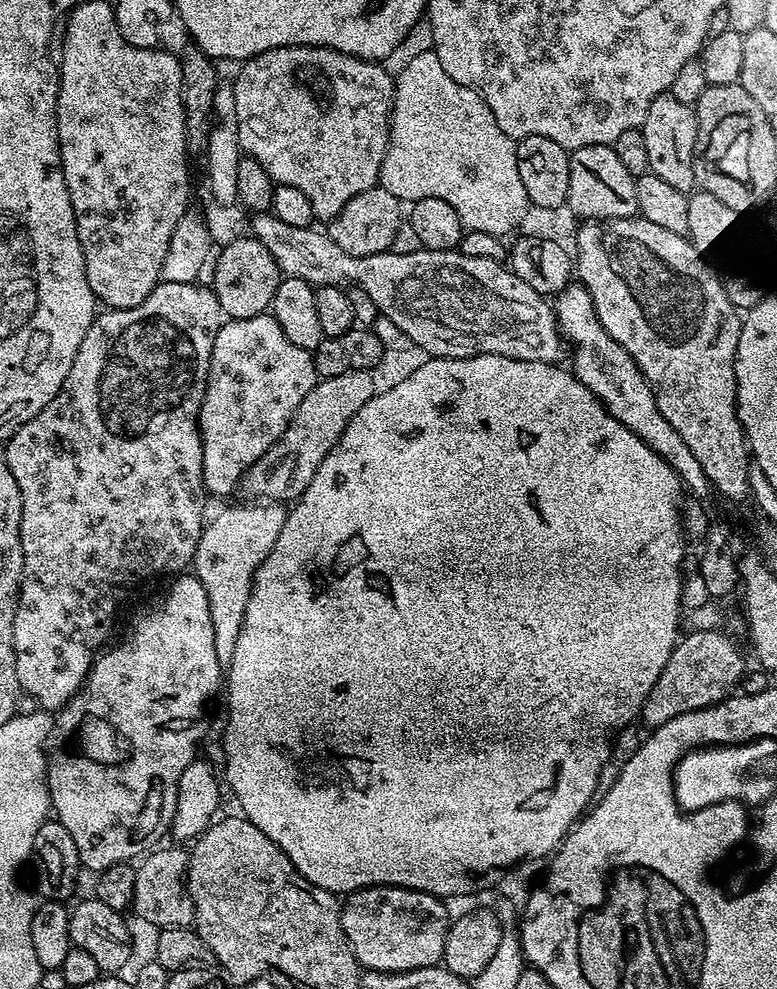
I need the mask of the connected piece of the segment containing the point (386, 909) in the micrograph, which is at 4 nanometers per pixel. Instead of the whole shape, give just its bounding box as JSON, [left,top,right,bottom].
[340,886,446,972]

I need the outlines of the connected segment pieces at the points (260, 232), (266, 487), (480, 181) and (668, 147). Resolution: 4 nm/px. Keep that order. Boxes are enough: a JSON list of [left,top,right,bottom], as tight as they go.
[[250,214,566,364],[246,371,376,502],[378,50,530,238],[639,94,697,193]]

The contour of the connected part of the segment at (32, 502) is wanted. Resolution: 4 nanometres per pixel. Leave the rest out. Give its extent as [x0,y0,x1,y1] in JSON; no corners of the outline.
[7,282,222,710]

